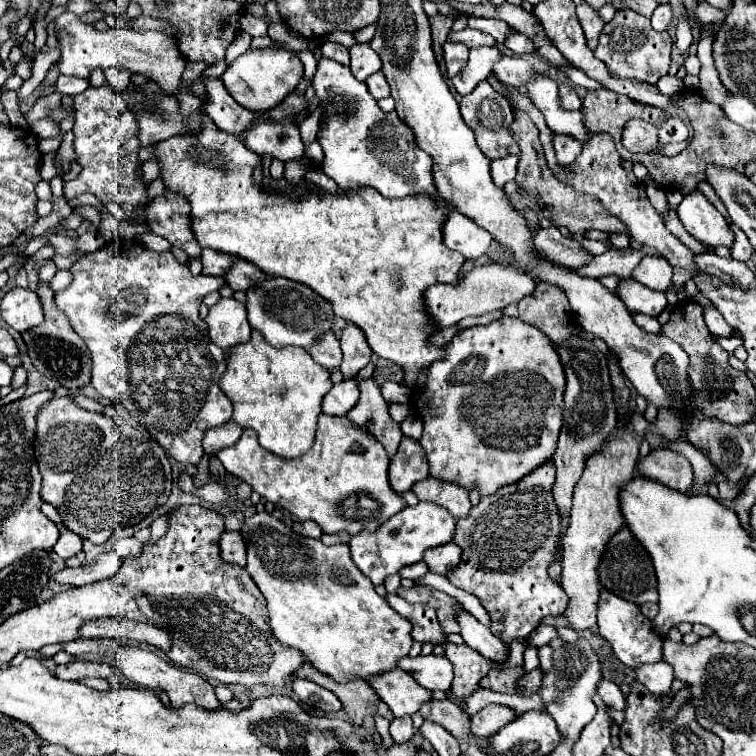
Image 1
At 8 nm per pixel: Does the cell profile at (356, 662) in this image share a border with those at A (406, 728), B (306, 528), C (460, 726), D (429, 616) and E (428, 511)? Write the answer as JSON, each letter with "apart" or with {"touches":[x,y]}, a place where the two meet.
{"A":"apart","B":{"touches":[304,535]},"C":"apart","D":{"touches":[402,616]},"E":{"touches":[358,567]}}

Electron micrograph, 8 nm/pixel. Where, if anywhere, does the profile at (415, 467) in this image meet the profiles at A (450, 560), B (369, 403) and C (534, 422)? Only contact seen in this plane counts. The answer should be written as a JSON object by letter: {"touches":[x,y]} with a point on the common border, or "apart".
{"A":"apart","B":{"touches":[398,447]},"C":{"touches":[425,457]}}

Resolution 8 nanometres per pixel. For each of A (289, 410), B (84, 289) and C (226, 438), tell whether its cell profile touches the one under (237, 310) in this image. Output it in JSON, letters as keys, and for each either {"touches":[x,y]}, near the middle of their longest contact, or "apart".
{"A":{"touches":[241,343]},"B":{"touches":[214,343]},"C":"apart"}

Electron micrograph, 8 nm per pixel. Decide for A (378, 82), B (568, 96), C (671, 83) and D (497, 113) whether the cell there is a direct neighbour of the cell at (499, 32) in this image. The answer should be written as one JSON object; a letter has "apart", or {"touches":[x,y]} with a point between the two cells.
{"A":"apart","B":"apart","C":"apart","D":"apart"}

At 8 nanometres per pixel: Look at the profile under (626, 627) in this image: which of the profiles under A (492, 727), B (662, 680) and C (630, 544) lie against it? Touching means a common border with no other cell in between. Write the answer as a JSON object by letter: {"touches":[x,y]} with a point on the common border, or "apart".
{"A":"apart","B":{"touches":[648,663]},"C":{"touches":[620,597]}}

